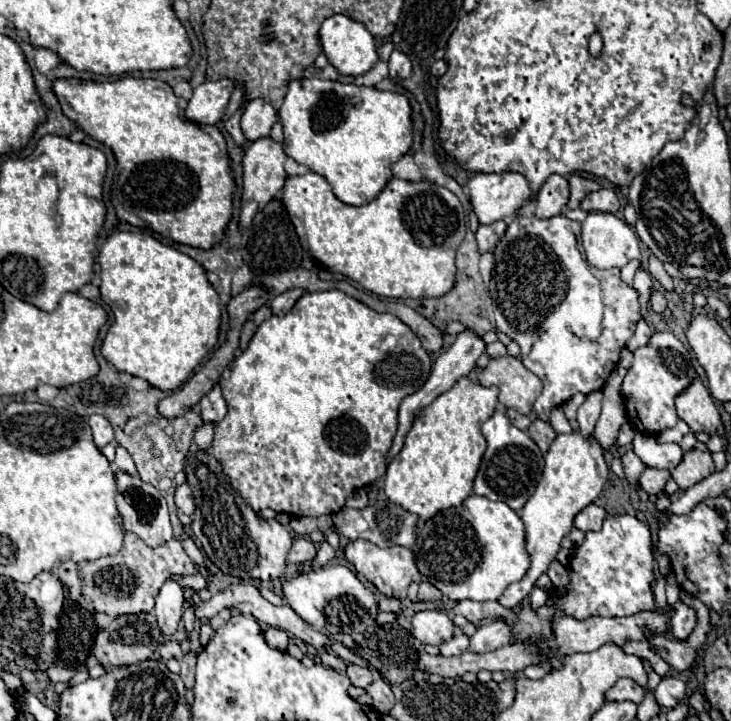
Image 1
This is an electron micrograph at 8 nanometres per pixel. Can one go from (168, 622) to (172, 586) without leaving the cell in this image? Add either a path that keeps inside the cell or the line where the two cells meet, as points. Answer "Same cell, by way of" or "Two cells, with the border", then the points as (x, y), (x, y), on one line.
Same cell, by way of (168, 612)

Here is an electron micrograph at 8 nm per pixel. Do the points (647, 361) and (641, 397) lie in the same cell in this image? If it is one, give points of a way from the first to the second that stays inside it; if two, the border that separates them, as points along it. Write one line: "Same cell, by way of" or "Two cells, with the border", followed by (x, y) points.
Same cell, by way of (645, 379)

